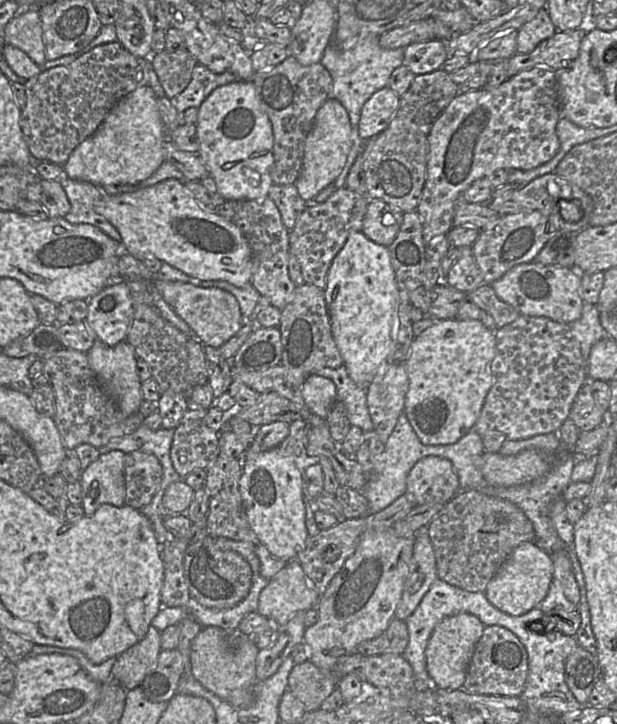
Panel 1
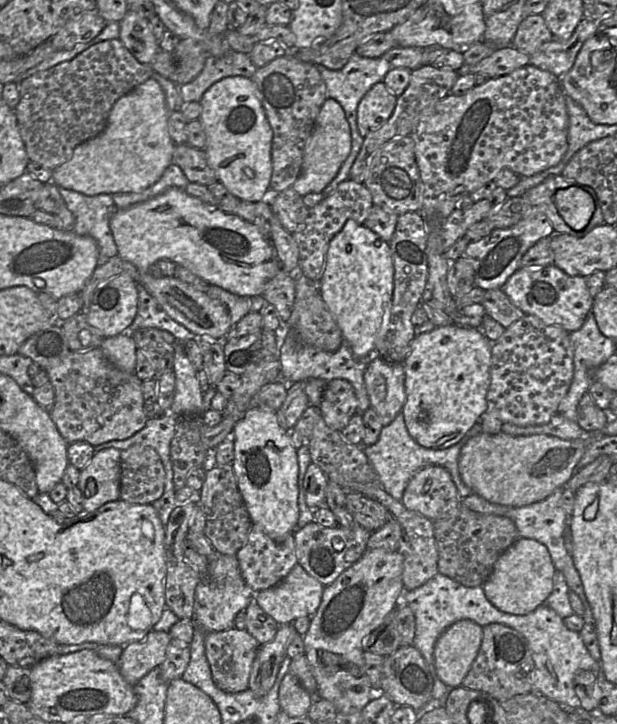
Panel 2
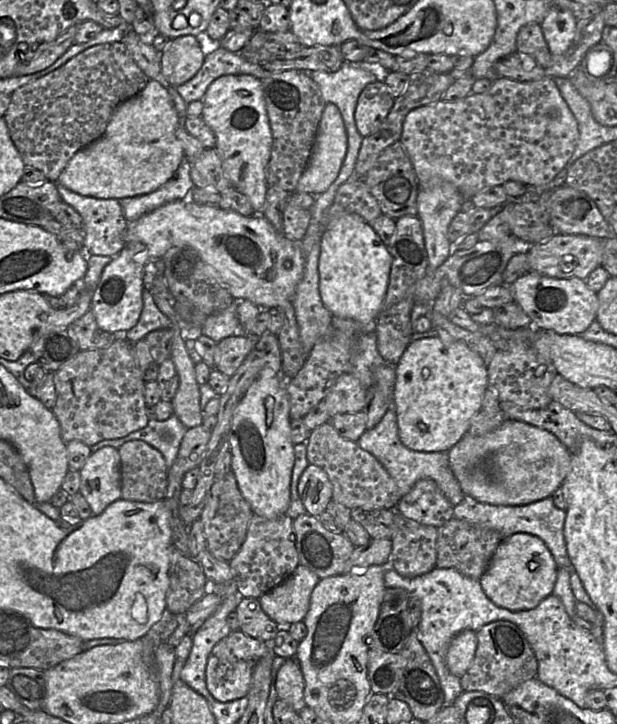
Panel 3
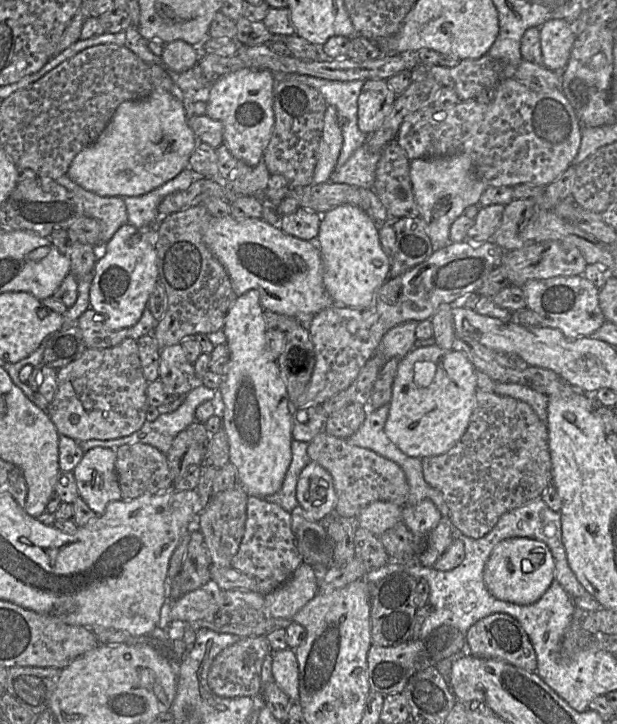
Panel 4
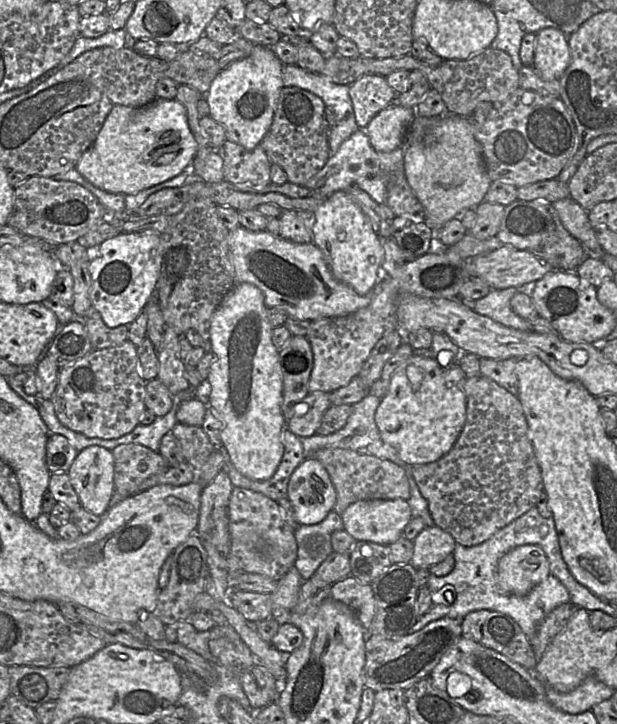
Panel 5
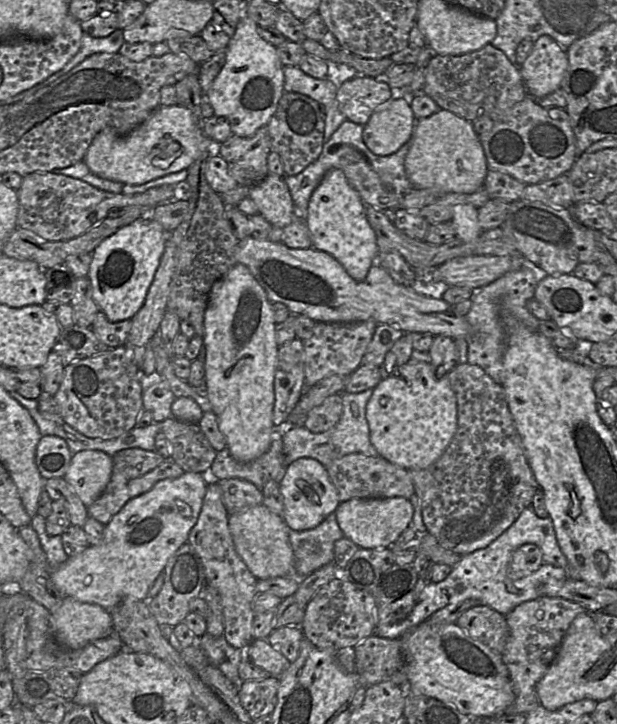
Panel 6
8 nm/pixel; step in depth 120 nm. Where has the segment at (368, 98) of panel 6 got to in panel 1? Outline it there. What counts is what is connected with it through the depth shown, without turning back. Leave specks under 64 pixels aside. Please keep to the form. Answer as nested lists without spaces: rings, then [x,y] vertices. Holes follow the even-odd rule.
[[[388,86],[375,92],[363,105],[359,136],[366,141],[388,128],[400,104],[400,96]]]

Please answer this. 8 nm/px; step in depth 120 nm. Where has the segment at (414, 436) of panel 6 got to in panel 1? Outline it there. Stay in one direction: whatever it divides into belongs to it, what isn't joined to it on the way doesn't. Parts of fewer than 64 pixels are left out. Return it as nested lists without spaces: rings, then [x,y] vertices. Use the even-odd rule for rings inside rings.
[[[454,318],[435,321],[432,326],[414,338],[405,361],[409,387],[405,397],[404,412],[422,444],[454,444],[474,427],[494,383],[491,365],[495,355],[495,330],[485,327],[480,319]]]

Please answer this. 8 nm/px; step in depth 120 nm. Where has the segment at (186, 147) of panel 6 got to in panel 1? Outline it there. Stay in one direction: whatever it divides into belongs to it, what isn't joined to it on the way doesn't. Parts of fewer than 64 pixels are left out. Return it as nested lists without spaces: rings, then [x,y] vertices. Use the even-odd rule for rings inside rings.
[[[149,85],[122,97],[97,130],[73,150],[63,164],[64,173],[73,180],[101,187],[135,185],[152,176],[165,161],[163,143],[168,137],[157,102]]]

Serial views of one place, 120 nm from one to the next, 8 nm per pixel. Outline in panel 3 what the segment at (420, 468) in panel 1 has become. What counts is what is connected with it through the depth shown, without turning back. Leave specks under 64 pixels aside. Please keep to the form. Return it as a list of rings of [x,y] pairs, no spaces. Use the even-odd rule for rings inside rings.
[[[425,478],[417,481],[412,489],[400,498],[395,511],[420,524],[438,528],[453,517],[453,508],[437,483]]]

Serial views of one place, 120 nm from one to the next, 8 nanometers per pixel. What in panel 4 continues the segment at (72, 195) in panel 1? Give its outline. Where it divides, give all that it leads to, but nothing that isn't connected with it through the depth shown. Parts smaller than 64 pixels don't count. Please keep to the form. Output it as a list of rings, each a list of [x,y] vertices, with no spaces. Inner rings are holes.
[[[66,174],[55,181],[81,199],[85,216],[100,222],[102,231],[99,244],[105,245],[121,226],[128,223],[127,209],[122,197],[99,196],[82,188]]]

